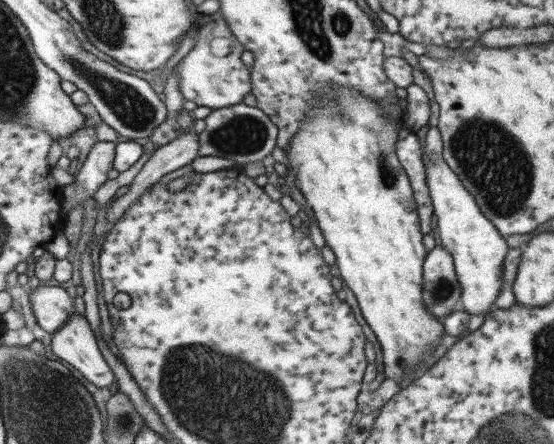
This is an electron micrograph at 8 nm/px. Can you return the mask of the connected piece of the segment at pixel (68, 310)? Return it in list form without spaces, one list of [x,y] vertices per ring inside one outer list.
[[[56,284],[37,286],[29,290],[29,301],[35,318],[42,329],[50,334],[60,330],[68,322],[70,314],[77,314],[74,299],[68,290]]]

